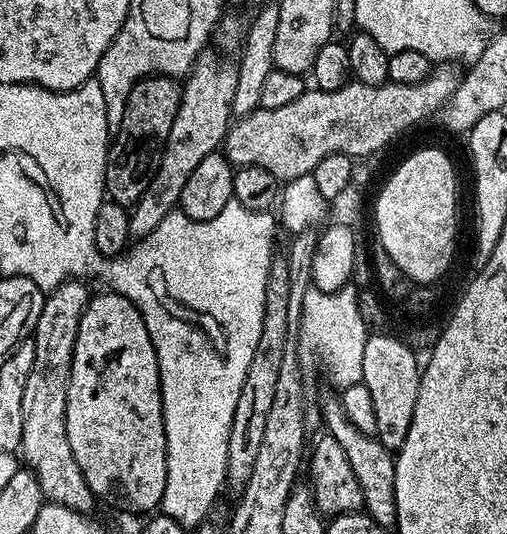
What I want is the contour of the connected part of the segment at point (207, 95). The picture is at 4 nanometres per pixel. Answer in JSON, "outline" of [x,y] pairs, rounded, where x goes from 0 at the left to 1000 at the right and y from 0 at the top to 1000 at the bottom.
{"outline":[[[426,94],[396,97],[394,107],[387,110],[387,122],[361,152],[351,213],[343,213],[343,236],[335,236],[335,258],[320,281],[320,303],[304,333],[296,333],[296,348],[280,356],[280,371],[268,375],[252,401],[256,438],[262,446],[294,442],[312,423],[312,416],[327,408],[327,401],[349,395],[359,356],[367,348],[367,333],[383,326],[387,313],[398,305],[398,296],[406,296],[440,272],[462,225],[458,193],[462,169],[469,163],[469,131],[460,114],[440,109],[450,110]]]}

